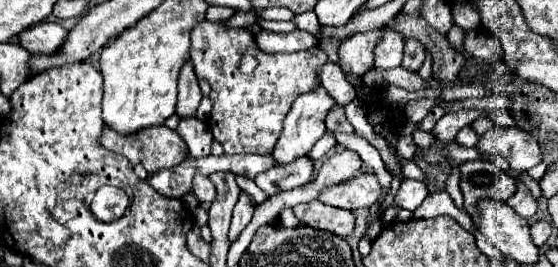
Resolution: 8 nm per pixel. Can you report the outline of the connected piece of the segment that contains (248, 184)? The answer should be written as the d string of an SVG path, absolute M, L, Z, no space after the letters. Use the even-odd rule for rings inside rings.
M236 175L236 182L242 191L253 197L256 204L261 204L268 198L268 196L255 184L253 179L242 175Z

